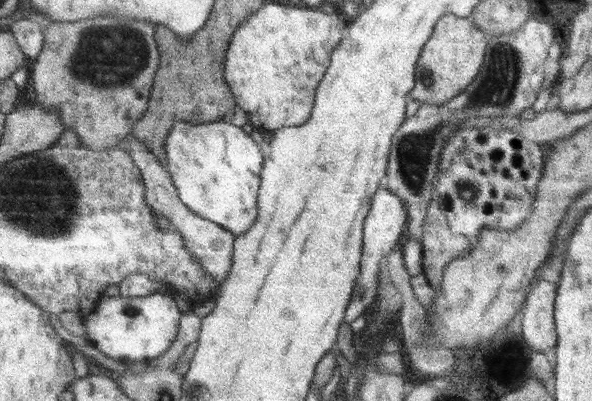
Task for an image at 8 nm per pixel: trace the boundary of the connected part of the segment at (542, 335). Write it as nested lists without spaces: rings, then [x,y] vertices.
[[[542,279],[532,282],[520,317],[521,338],[531,350],[544,353],[556,343],[554,296],[556,285],[552,282]]]

